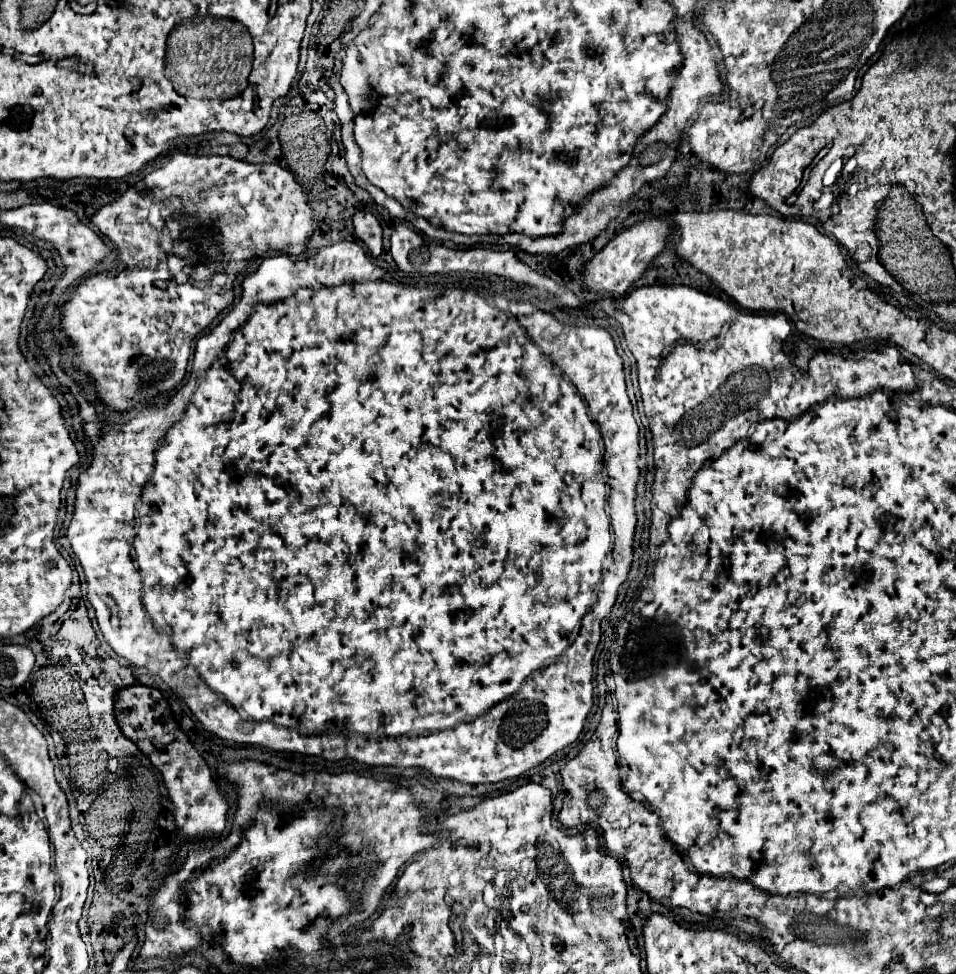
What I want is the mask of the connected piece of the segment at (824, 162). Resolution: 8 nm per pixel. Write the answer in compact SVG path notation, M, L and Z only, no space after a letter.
M825 156L810 173L810 178L805 188L799 194L798 197L811 197L812 203L819 199L821 195L822 179L826 170L830 166L830 156Z

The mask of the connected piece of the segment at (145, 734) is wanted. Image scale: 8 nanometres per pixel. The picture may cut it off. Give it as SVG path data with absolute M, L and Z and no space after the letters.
M136 684L132 688L122 688L118 696L114 696L114 716L126 738L130 738L142 754L150 758L150 762L164 776L164 784L168 788L170 800L176 806L176 826L182 838L198 838L208 832L220 834L226 826L228 802L220 794L220 788L212 780L210 768L204 758L194 750L186 734L180 730L178 722L170 716L172 710L166 698L150 686Z

